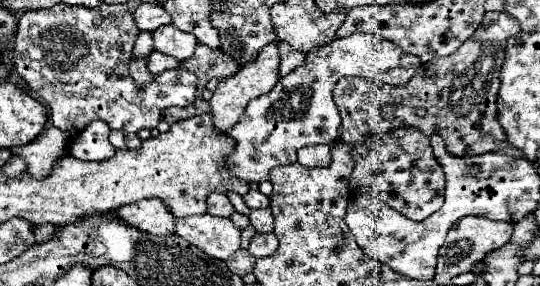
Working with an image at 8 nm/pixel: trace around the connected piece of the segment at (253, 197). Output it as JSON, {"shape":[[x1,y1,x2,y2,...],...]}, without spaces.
{"shape":[[252,189,250,193,244,195,244,203,250,207,250,209,266,209,270,205,270,199,266,195,262,195,258,189]]}

